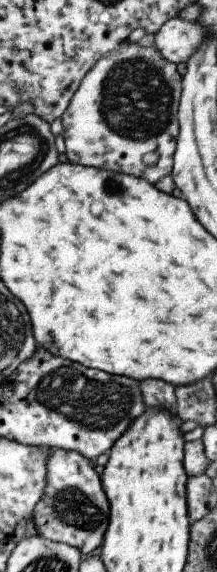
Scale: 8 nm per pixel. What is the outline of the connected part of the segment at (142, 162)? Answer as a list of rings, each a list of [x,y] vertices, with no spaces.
[[[128,40],[122,42],[116,50],[103,56],[90,69],[90,72],[86,73],[75,95],[72,96],[68,108],[61,116],[61,124],[63,126],[61,135],[65,140],[65,153],[68,160],[75,165],[84,165],[87,167],[99,168],[103,171],[112,171],[115,173],[122,173],[123,175],[138,177],[155,185],[161,178],[170,175],[173,169],[173,156],[177,145],[177,136],[179,135],[179,120],[177,116],[181,99],[181,90],[181,76],[176,69],[176,64],[166,60],[154,45],[141,46],[138,45],[138,43],[130,43]]]

